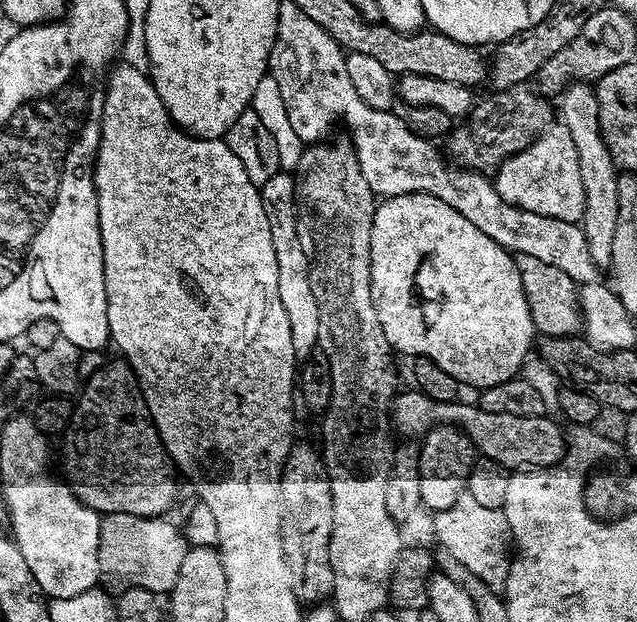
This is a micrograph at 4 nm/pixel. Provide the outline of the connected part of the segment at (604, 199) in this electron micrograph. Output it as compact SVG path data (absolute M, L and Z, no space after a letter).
M572 82L562 91L557 102L557 113L558 110L562 113L561 125L568 128L568 136L572 136L572 144L576 144L576 160L580 160L580 181L584 183L584 212L580 225L587 238L588 252L591 253L592 260L597 267L606 268L612 260L616 212L620 212L618 202L620 171L614 165L608 148L604 144L604 136L600 132L594 86L585 82Z

